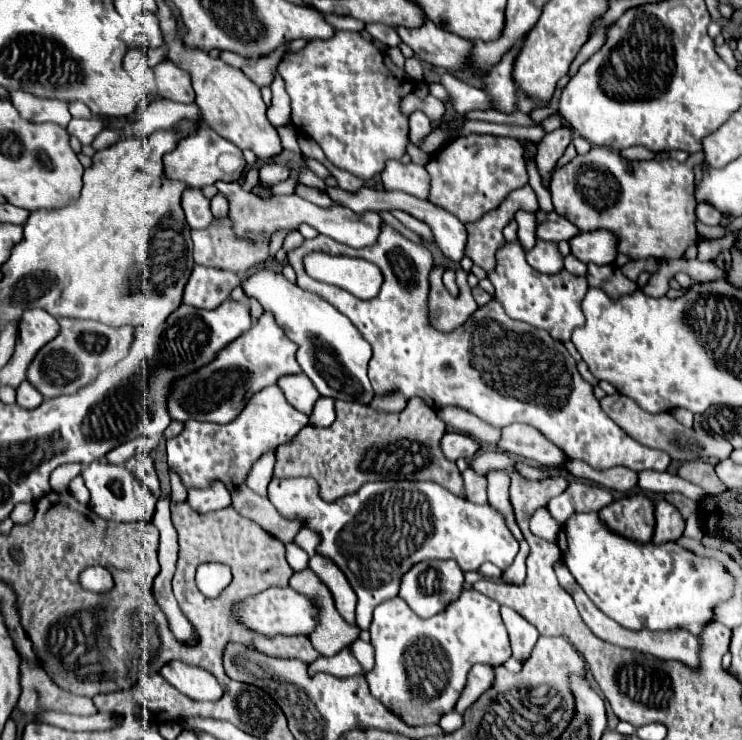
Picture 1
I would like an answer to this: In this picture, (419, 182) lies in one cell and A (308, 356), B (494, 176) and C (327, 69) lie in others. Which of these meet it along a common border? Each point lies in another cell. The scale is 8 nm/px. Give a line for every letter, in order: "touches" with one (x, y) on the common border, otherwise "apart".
A: apart
B: touches (429, 181)
C: touches (386, 161)

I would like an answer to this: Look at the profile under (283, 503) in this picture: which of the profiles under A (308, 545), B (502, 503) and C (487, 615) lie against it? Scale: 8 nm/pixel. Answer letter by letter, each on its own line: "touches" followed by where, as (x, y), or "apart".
A: touches (316, 536)
B: touches (505, 521)
C: touches (376, 607)

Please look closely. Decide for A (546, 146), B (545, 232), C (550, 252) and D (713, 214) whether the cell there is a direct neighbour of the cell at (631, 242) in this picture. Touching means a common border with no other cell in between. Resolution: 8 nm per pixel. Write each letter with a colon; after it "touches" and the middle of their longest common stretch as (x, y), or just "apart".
A: touches (550, 179)
B: touches (567, 219)
C: apart
D: touches (695, 210)

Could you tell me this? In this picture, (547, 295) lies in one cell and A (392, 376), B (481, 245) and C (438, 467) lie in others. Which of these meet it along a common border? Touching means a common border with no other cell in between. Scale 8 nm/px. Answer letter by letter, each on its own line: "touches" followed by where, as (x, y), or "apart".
A: touches (526, 322)
B: touches (495, 258)
C: apart

